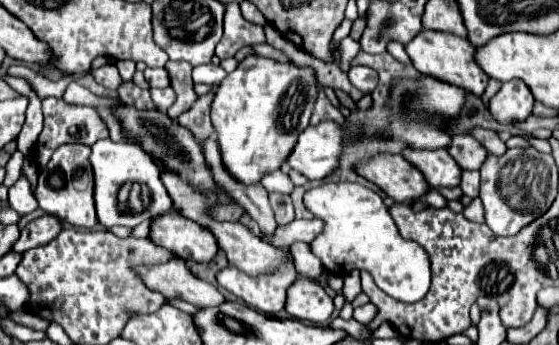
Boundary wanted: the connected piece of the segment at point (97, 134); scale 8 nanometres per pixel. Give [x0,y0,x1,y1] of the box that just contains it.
[31,98,109,170]

